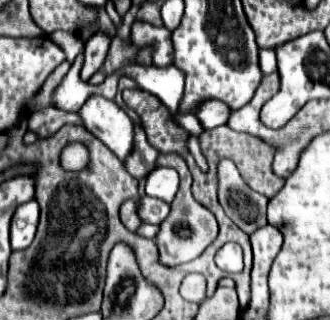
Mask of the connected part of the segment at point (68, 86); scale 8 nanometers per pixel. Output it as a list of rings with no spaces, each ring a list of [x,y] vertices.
[[[83,52],[77,56],[71,70],[65,74],[61,84],[53,92],[53,106],[67,112],[78,112],[90,96],[103,96],[113,98],[117,92],[117,74],[107,78],[99,86],[83,82],[80,78],[80,71],[83,65]]]

